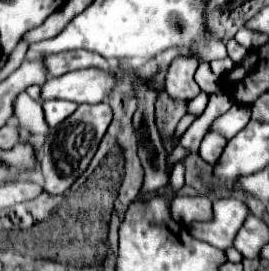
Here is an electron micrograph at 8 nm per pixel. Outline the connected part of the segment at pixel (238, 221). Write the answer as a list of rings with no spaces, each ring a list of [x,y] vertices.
[[[215,198],[213,212],[215,212],[215,220],[201,224],[193,222],[189,226],[191,234],[221,250],[231,248],[245,218],[251,214],[249,206],[237,198]]]

